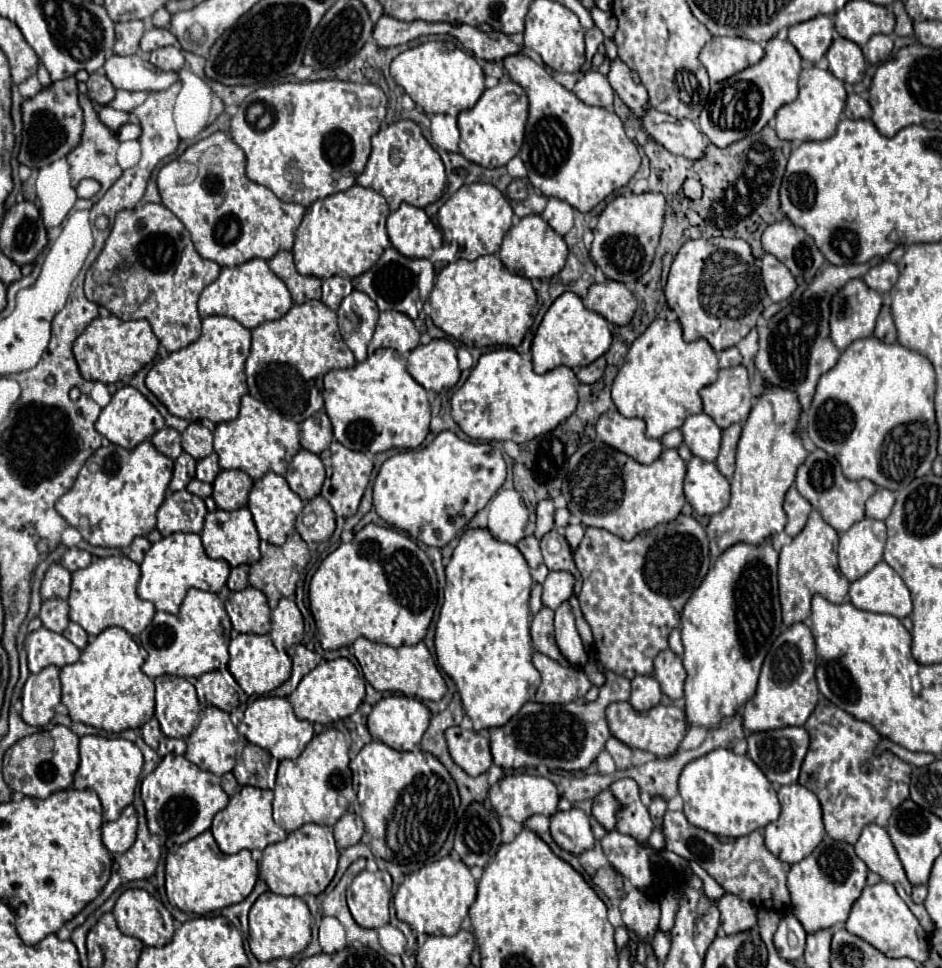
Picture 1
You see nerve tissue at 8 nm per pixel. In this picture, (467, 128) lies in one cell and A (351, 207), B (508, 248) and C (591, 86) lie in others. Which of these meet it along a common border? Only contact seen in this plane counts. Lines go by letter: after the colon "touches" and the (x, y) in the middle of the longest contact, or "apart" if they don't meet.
A: apart
B: apart
C: apart

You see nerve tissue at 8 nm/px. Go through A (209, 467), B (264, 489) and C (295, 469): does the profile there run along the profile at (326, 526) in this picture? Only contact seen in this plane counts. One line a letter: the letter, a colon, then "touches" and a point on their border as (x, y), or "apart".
A: apart
B: touches (297, 515)
C: touches (312, 498)

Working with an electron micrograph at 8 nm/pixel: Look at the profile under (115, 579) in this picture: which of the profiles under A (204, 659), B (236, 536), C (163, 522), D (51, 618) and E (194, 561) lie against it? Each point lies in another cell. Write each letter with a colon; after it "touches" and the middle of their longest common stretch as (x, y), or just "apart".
A: touches (147, 625)
B: apart
C: apart
D: touches (69, 610)
E: touches (138, 595)

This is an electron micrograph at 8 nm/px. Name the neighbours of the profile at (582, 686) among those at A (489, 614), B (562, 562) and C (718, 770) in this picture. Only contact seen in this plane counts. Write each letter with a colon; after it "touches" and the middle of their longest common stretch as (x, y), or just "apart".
A: touches (539, 674)
B: apart
C: apart

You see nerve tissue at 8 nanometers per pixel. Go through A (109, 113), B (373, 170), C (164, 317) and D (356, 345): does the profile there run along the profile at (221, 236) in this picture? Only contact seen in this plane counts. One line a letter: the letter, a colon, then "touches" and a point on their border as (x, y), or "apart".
A: apart
B: apart
C: touches (190, 236)
D: apart

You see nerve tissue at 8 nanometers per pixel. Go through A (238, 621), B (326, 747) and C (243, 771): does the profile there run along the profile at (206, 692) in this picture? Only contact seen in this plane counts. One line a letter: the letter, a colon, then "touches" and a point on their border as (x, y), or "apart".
A: apart
B: apart
C: apart

